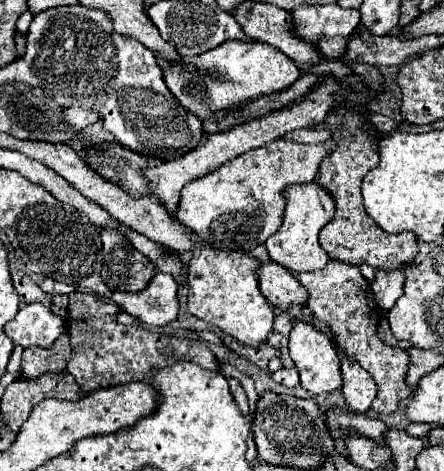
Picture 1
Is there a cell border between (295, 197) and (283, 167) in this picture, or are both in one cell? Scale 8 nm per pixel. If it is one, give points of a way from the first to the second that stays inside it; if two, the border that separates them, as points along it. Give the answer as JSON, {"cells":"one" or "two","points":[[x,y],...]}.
{"cells":"two","points":[[265,243],[270,235],[273,235],[282,227],[286,206],[283,190],[288,185],[299,182],[309,183],[317,178]]}

